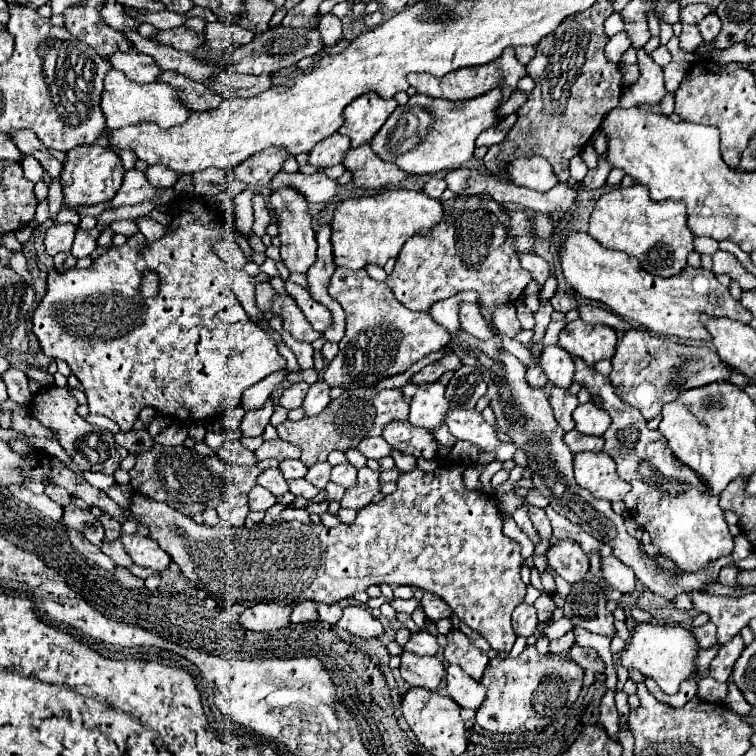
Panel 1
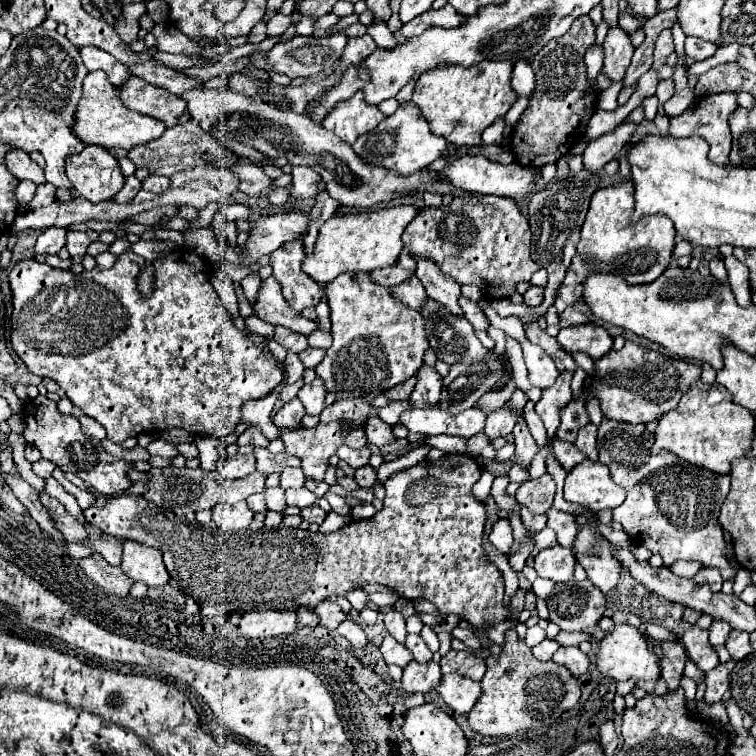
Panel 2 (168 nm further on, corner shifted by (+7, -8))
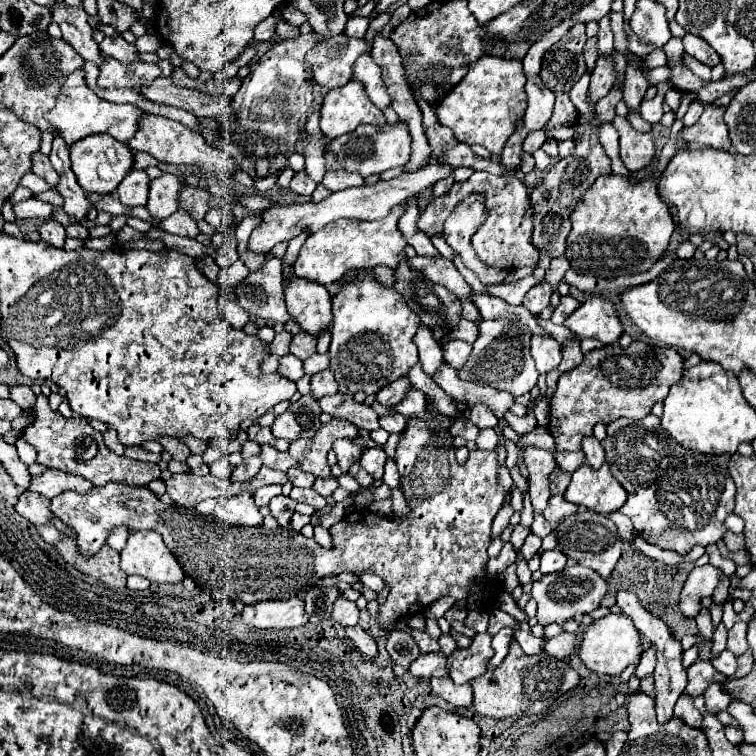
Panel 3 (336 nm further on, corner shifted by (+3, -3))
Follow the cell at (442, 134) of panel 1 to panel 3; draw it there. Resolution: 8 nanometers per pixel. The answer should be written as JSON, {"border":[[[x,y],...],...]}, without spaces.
{"border":[[[398,121],[394,125],[360,125],[354,133],[342,135],[332,139],[332,149],[338,155],[344,155],[344,169],[356,171],[362,177],[382,173],[386,169],[404,167],[410,161],[410,143],[412,137],[408,133],[408,125],[404,121]]]}

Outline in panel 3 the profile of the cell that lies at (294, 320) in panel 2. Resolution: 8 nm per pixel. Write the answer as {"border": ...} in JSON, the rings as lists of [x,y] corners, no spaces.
{"border":[[[268,257],[266,263],[256,273],[250,273],[248,279],[244,279],[240,287],[236,287],[236,295],[238,295],[240,307],[246,309],[250,315],[256,315],[262,319],[274,319],[276,323],[292,321],[284,303],[284,293],[282,293],[282,261],[280,259]]]}

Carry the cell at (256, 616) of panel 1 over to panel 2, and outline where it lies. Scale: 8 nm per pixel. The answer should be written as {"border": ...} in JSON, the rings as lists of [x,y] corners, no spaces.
{"border":[[[252,610],[242,615],[238,628],[250,639],[290,634],[296,630],[296,610]]]}

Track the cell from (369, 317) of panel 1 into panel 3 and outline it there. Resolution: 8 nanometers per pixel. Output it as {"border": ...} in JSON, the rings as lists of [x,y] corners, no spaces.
{"border":[[[352,269],[344,273],[344,285],[332,297],[332,313],[330,371],[336,383],[344,385],[350,395],[358,391],[376,395],[382,387],[404,377],[418,365],[414,335],[420,319],[394,287],[376,281],[372,269]]]}

